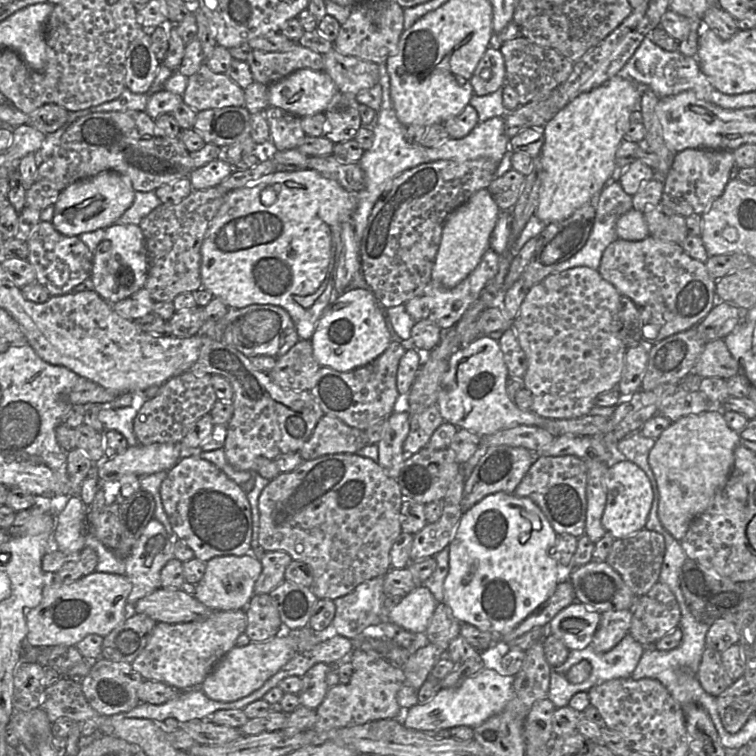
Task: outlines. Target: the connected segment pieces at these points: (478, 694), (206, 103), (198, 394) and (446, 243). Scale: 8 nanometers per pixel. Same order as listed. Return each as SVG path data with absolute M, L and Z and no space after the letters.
M483 667L465 679L458 687L437 688L432 698L424 704L416 704L403 711L401 723L416 731L439 731L458 726L475 728L503 710L512 698L514 676L499 674L492 667Z
M206 63L188 77L183 101L196 112L245 105L244 89L226 73L214 73Z
M185 372L166 381L156 397L145 401L134 418L134 434L141 445L180 443L198 419L208 414L218 401L211 375Z
M487 188L478 190L465 203L453 210L443 225L441 242L431 272L431 280L448 289L452 289L462 282L476 268L484 253L491 248L490 236L500 212L501 210Z

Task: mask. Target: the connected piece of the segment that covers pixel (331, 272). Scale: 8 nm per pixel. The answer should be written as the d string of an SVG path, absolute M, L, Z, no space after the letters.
M310 168L275 171L228 192L201 245L202 287L229 308L244 308L251 304L283 307L292 317L299 338L311 340L320 317L334 300L342 226L353 221L357 206L357 192L345 189L337 181Z

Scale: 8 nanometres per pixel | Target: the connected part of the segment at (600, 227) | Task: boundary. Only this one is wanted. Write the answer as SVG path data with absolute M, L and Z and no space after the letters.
M609 179L595 202L593 227L585 245L571 258L558 264L553 271L561 273L575 267L598 270L605 249L618 239L616 222L632 209L632 196L618 182Z

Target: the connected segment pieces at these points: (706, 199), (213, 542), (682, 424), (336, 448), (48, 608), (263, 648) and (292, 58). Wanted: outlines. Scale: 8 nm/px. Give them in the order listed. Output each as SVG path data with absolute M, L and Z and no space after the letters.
M686 149L678 152L665 178L660 203L684 218L691 214L703 215L710 204L723 194L734 166L734 154L730 150Z
M192 455L190 457L181 457L179 461L173 466L163 480L160 488L160 494L165 512L168 516L171 528L174 532L175 539L183 540L190 549L194 552L194 558L206 563L210 559L218 556L243 556L249 553L251 550L251 538L252 538L252 512L249 501L247 499L247 493L231 480L222 470L220 470L213 463L202 459L198 455Z
M711 408L672 422L656 439L649 452L648 464L656 480L659 501L657 515L663 528L677 541L685 536L691 522L705 512L726 485L734 466L734 451L740 444L739 434L726 423L723 412Z
M324 415L298 452L304 461L314 460L330 454L354 454L367 444L365 431Z
M94 571L82 576L71 584L61 584L53 580L54 573L45 572L45 584L41 602L26 613L26 643L34 647L56 645L75 646L88 634L102 637L109 634L116 626L132 615L127 608L127 598L132 590L132 583L126 575Z
M280 634L265 642L251 642L246 647L233 647L206 676L201 691L210 699L233 702L258 690L263 684L286 665L296 654L288 644L288 637Z
M300 44L288 52L264 52L253 50L246 60L254 81L270 85L291 73L309 68L324 71L323 55Z

